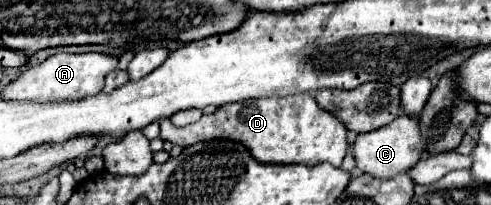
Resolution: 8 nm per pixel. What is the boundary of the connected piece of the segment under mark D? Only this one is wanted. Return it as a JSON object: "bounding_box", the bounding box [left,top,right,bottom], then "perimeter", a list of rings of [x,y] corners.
{"bounding_box":[161,94,347,166],"perimeter":[[[295,94],[285,98],[257,98],[237,104],[225,104],[215,114],[203,116],[185,128],[173,126],[167,118],[161,124],[161,138],[179,146],[191,146],[211,138],[231,138],[243,142],[261,162],[273,164],[309,164],[329,162],[341,166],[347,154],[347,128],[339,118],[323,110],[311,94]]]}

